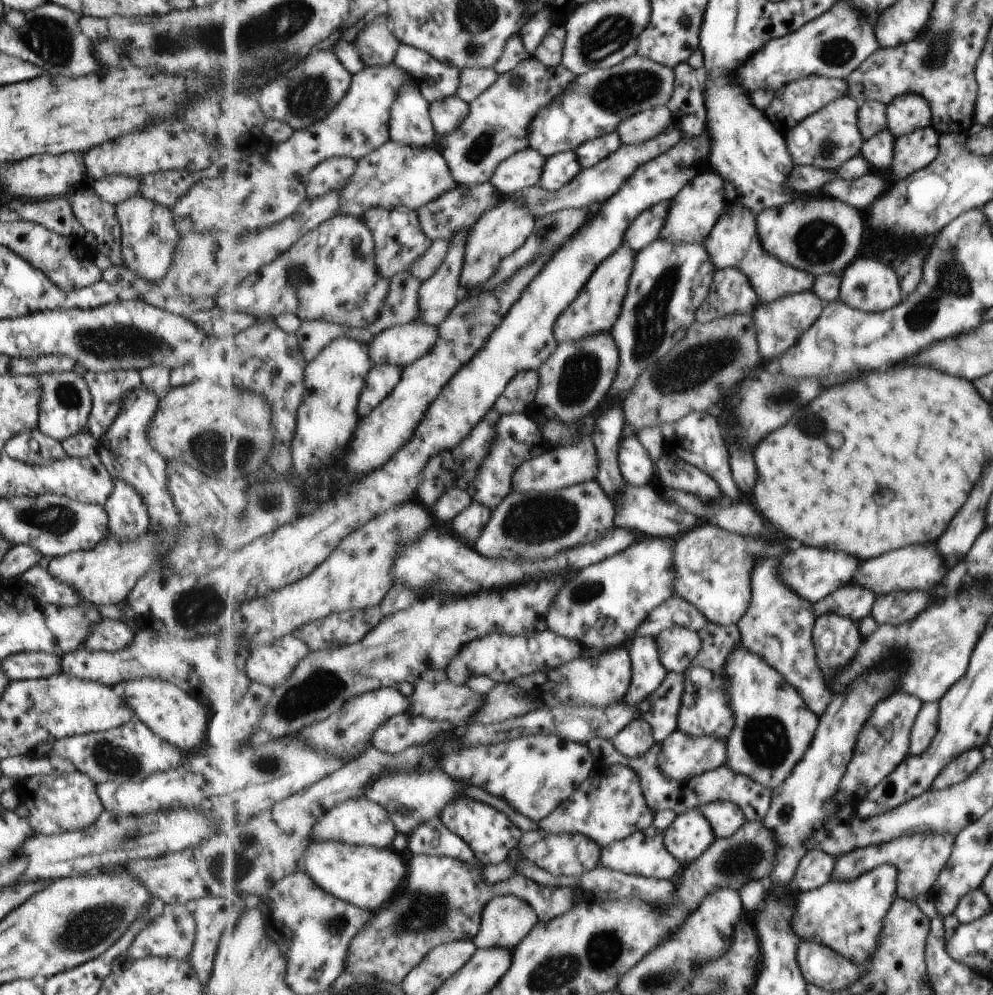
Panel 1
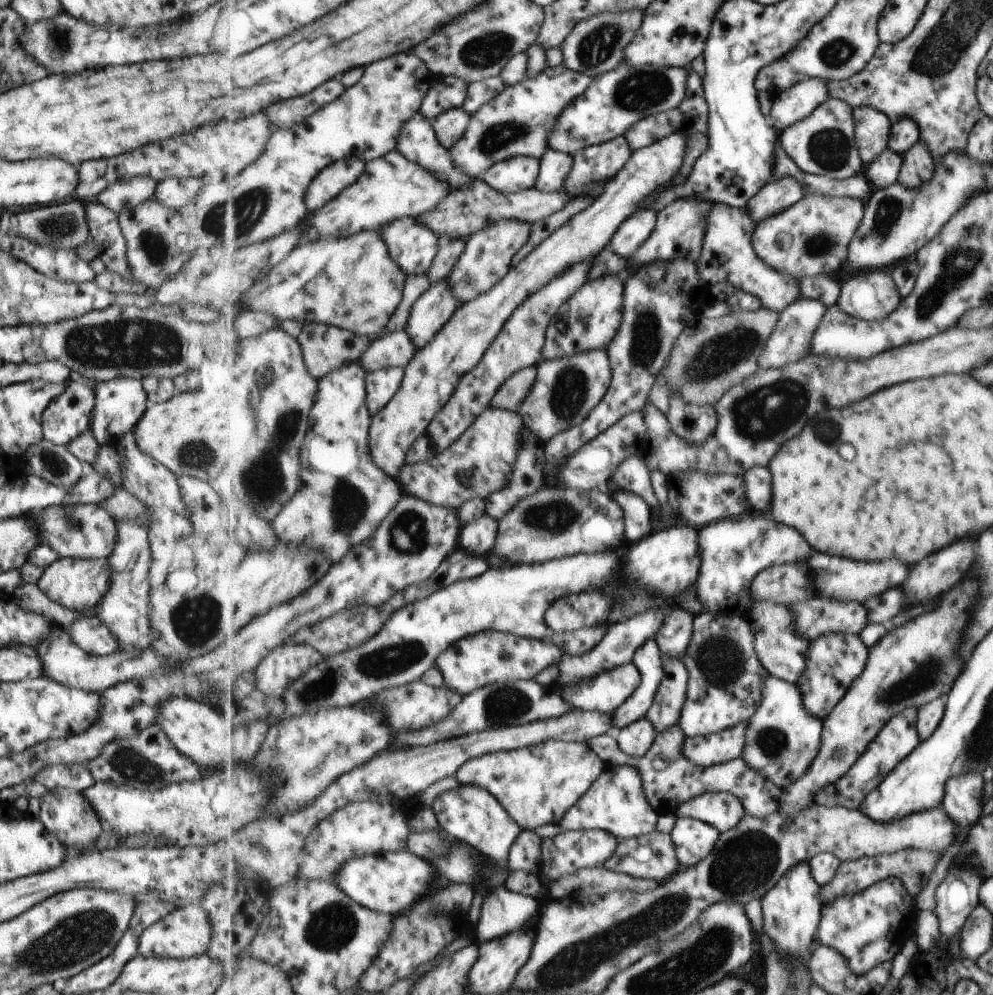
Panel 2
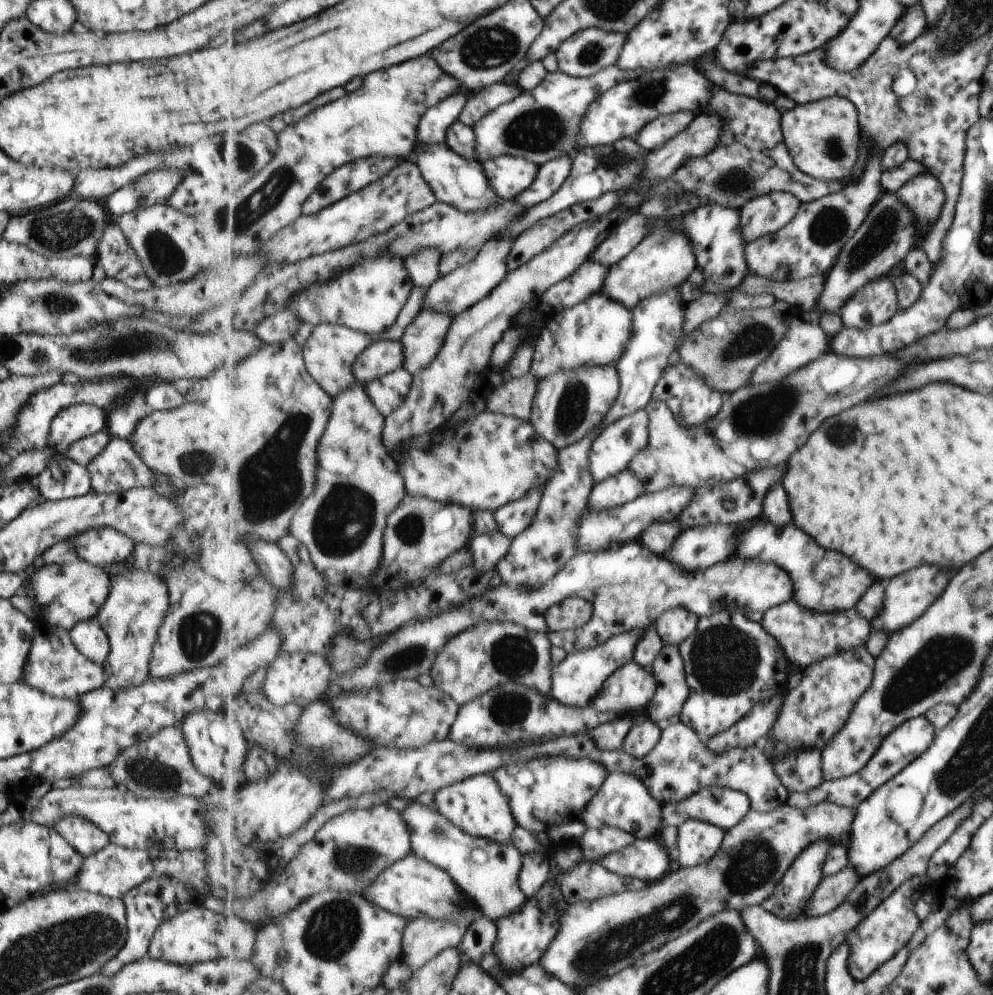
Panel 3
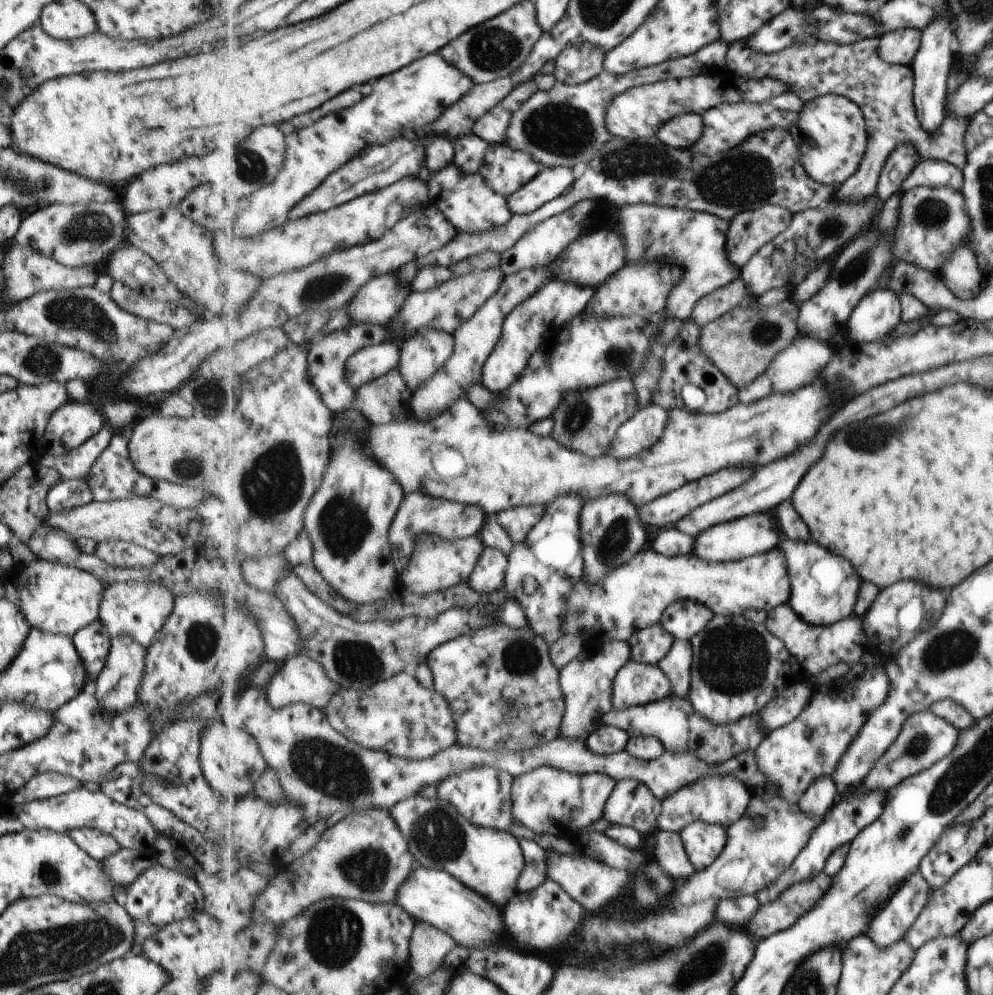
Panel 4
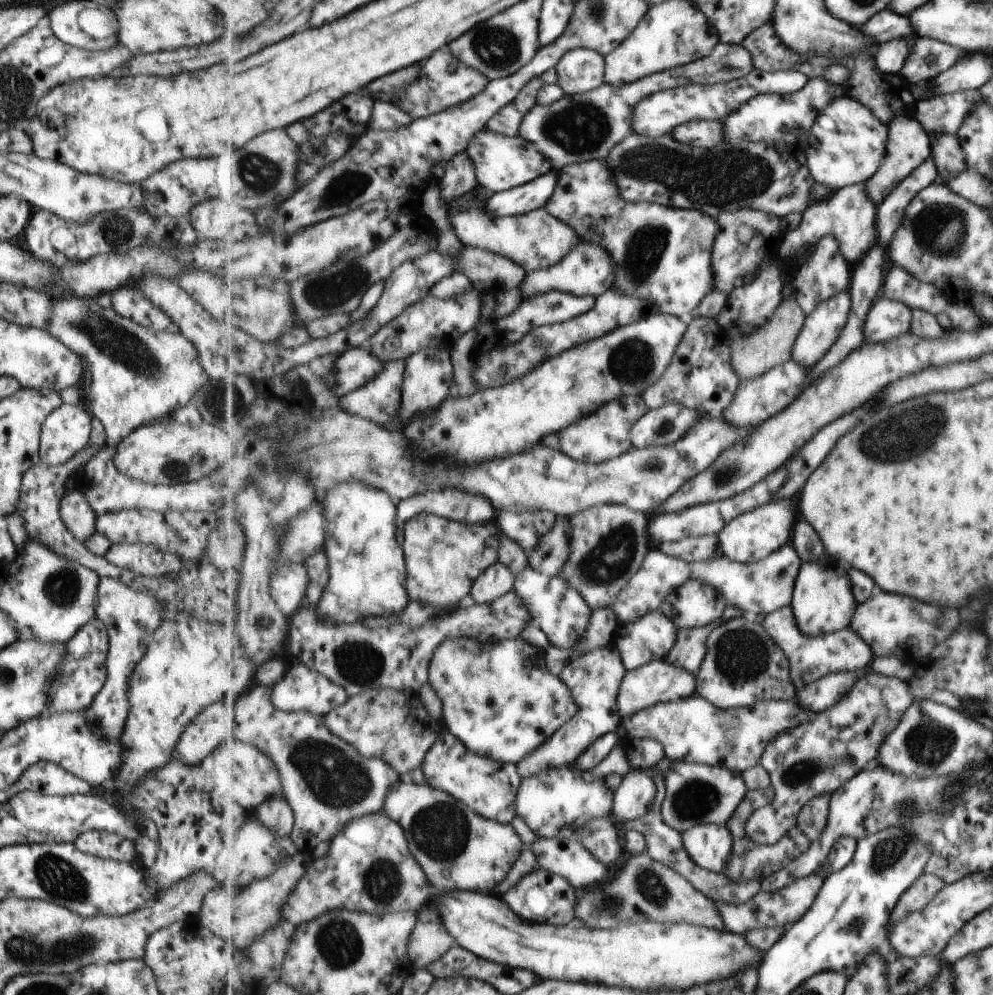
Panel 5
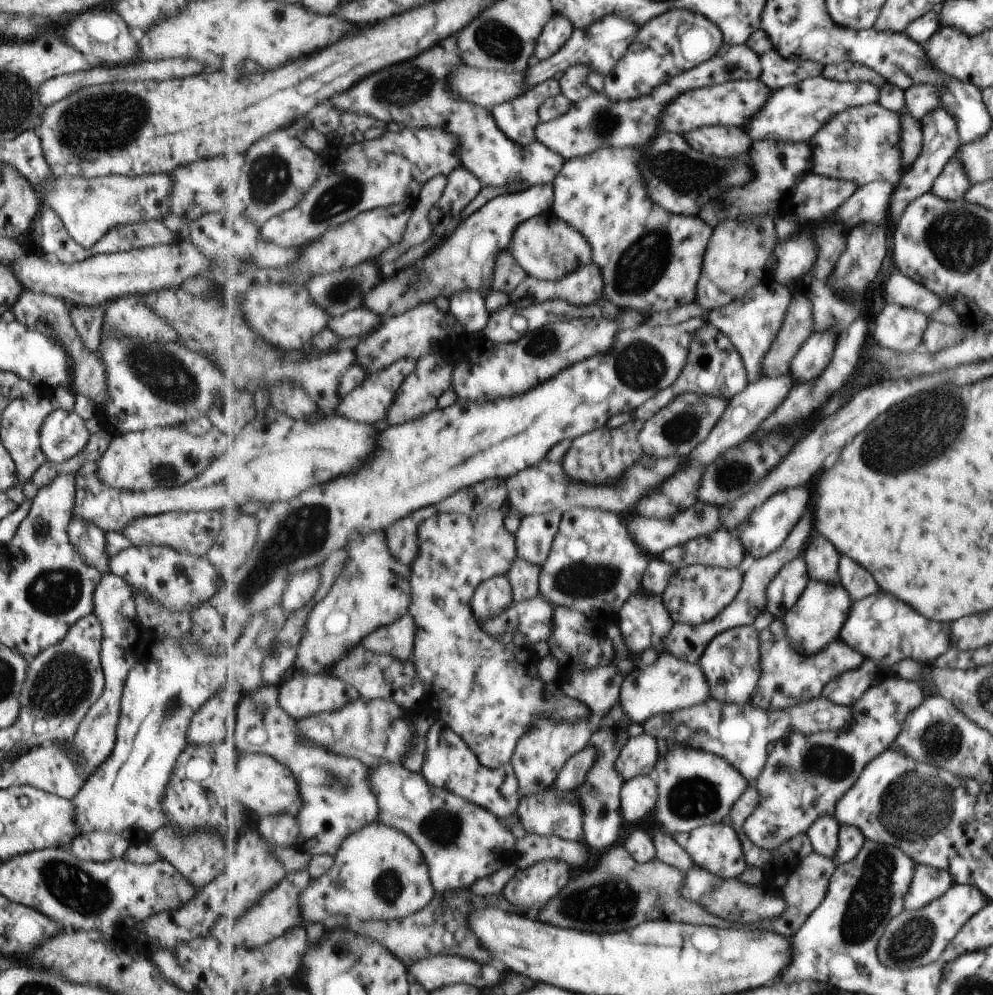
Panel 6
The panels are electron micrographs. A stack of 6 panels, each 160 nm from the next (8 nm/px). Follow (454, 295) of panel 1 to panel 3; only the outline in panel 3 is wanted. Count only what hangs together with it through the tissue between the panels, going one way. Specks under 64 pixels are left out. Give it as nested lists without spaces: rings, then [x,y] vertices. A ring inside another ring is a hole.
[[[423,308],[408,326],[400,340],[404,346],[404,367],[413,375],[419,375],[440,355],[452,318],[445,313]]]

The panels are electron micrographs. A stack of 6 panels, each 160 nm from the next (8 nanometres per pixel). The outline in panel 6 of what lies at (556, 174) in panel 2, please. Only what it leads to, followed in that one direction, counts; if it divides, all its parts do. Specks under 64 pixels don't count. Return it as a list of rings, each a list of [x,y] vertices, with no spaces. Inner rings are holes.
[[[554,183],[533,185],[524,191],[505,193],[490,200],[477,212],[457,223],[455,232],[414,265],[396,270],[388,278],[381,276],[383,279],[364,296],[363,307],[383,318],[398,317],[423,303],[433,302],[439,296],[449,300],[462,290],[489,293],[494,283],[497,259],[502,252],[512,248],[516,228],[525,221],[552,210],[553,206]]]

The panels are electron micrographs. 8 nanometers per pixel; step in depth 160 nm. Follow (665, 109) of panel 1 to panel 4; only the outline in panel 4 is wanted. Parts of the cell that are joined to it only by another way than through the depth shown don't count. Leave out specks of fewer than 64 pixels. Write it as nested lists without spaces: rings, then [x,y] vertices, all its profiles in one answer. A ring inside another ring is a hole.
[[[697,113],[681,115],[664,124],[657,136],[669,146],[691,150],[704,135],[705,125]]]

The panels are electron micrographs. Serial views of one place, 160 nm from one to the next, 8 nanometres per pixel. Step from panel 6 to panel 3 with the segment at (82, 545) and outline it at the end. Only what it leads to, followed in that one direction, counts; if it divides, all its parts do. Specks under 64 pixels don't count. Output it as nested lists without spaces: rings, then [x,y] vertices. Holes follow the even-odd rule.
[[[52,452],[53,457],[37,476],[41,500],[58,501],[83,496],[90,491],[90,476],[86,467],[65,458],[65,454]]]

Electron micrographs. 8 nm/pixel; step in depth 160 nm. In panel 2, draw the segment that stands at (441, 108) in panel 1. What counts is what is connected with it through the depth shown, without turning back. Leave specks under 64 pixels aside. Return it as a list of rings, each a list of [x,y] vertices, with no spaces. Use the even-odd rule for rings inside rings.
[[[454,108],[438,116],[434,122],[437,138],[451,150],[463,138],[472,116],[463,108]]]

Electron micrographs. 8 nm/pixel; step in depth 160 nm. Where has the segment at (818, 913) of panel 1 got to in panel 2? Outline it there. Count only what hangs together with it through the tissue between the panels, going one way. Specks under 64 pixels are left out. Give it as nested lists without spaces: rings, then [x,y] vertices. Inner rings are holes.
[[[889,877],[856,895],[839,897],[832,903],[825,902],[816,941],[836,948],[855,974],[864,975],[893,960],[903,940],[913,934],[913,920],[917,912],[915,897],[908,893],[903,882],[898,877]]]

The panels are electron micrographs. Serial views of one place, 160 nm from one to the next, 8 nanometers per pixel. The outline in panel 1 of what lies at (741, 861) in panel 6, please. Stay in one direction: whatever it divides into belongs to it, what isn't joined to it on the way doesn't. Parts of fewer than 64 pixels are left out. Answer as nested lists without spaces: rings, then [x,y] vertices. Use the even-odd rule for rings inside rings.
[[[697,809],[681,813],[664,835],[666,847],[685,866],[695,863],[712,846],[716,833],[705,814]]]

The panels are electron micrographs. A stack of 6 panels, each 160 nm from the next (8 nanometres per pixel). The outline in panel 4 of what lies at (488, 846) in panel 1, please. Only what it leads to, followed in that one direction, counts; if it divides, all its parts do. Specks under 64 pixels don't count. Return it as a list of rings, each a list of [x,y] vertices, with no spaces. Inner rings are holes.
[[[482,766],[451,775],[437,785],[437,796],[449,802],[476,825],[508,831],[515,822],[512,788],[515,777],[509,772],[500,771],[490,766]]]

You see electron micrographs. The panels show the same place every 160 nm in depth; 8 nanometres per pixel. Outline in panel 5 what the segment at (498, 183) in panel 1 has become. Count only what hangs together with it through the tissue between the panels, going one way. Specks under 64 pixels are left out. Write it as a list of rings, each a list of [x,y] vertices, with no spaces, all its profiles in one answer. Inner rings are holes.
[[[487,127],[473,137],[466,152],[475,162],[479,187],[485,188],[490,194],[523,186],[557,170],[553,161],[537,148],[537,144],[525,140],[520,134],[510,137]]]

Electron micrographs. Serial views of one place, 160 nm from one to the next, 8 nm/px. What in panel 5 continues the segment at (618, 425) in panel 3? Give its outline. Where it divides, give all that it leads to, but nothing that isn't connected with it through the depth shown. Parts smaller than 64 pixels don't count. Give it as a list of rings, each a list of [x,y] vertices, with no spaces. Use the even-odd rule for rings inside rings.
[[[681,403],[648,409],[630,432],[632,443],[638,449],[676,443],[694,427],[700,416],[699,412]]]

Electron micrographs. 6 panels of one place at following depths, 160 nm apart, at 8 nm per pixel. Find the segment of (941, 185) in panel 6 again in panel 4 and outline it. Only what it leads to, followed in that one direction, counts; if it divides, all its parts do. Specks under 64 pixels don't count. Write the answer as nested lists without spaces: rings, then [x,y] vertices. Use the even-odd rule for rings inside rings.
[[[945,11],[932,20],[920,35],[920,48],[910,64],[913,73],[911,92],[911,107],[915,108],[916,116],[925,132],[934,133],[944,119],[946,98],[946,78],[952,64],[952,57],[958,48],[958,42],[954,35],[954,29],[945,16]]]

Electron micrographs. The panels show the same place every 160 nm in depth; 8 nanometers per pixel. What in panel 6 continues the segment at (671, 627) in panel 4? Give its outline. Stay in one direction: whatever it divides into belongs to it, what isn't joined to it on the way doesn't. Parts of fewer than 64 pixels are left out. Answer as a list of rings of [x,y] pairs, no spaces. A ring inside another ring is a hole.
[[[691,565],[676,570],[664,595],[664,603],[675,623],[700,625],[720,615],[736,598],[744,583],[744,567]]]

